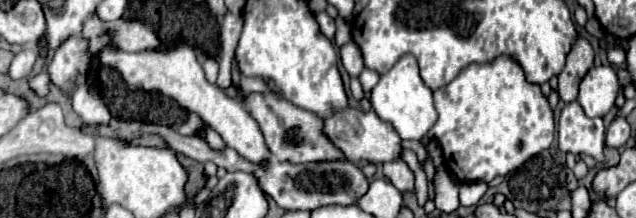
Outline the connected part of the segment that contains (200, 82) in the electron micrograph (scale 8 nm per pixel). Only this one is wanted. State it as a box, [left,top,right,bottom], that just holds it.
[100,46,270,164]

